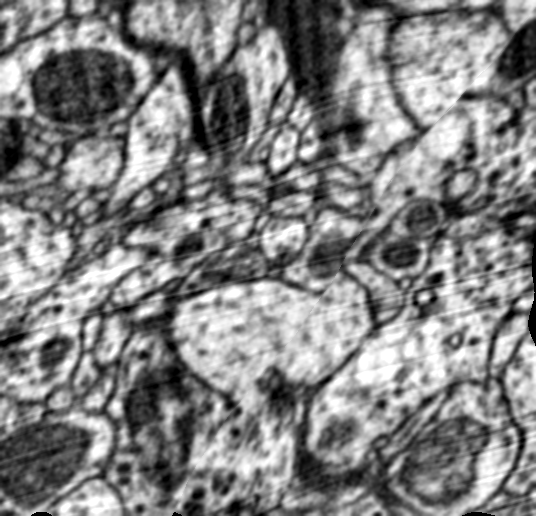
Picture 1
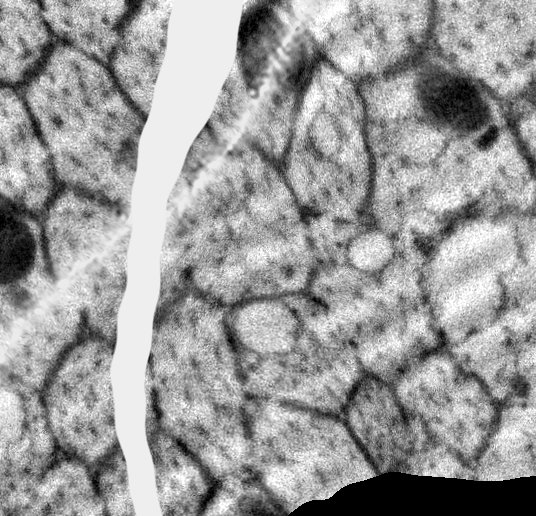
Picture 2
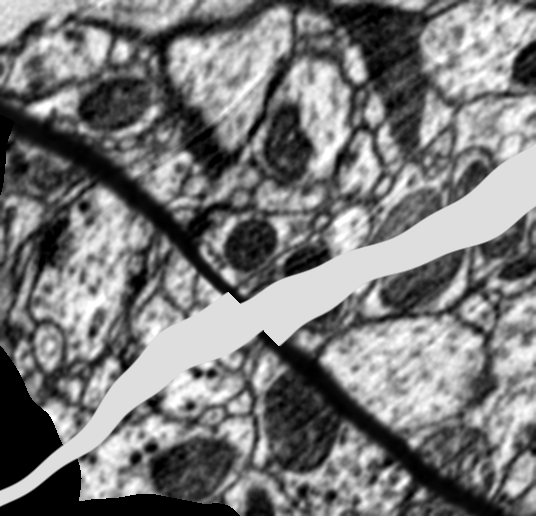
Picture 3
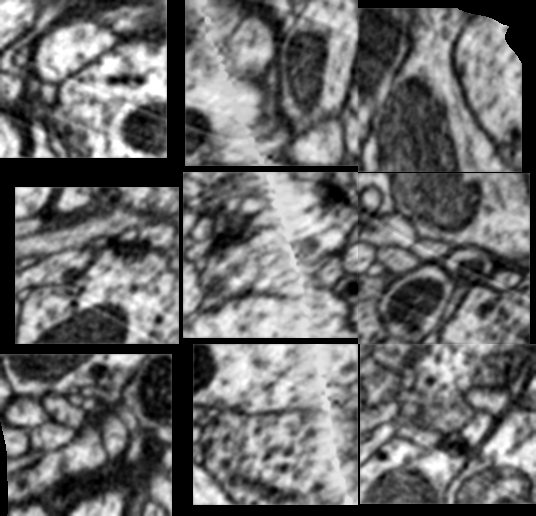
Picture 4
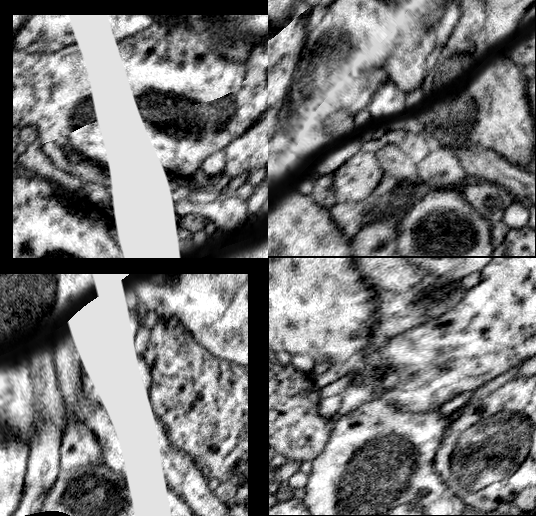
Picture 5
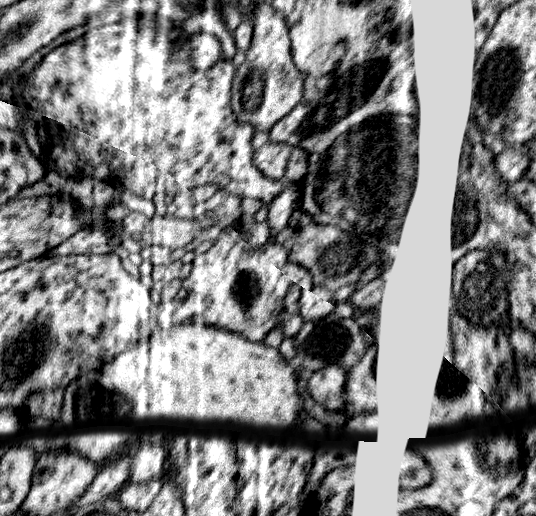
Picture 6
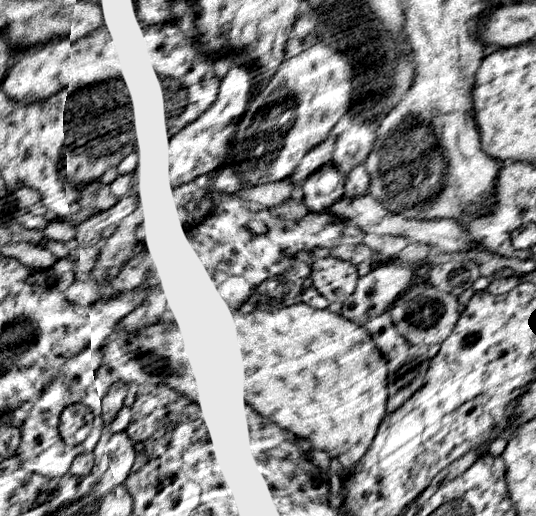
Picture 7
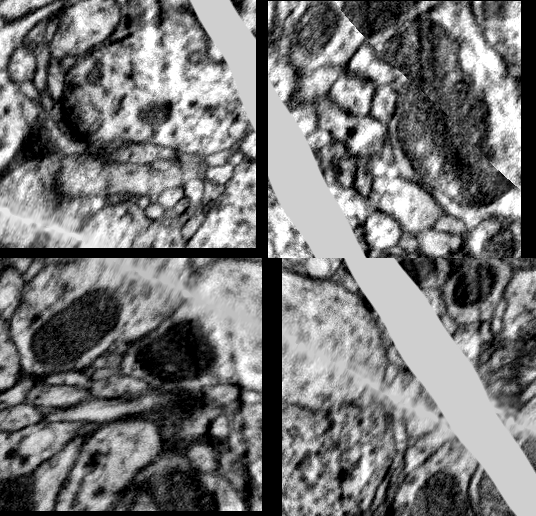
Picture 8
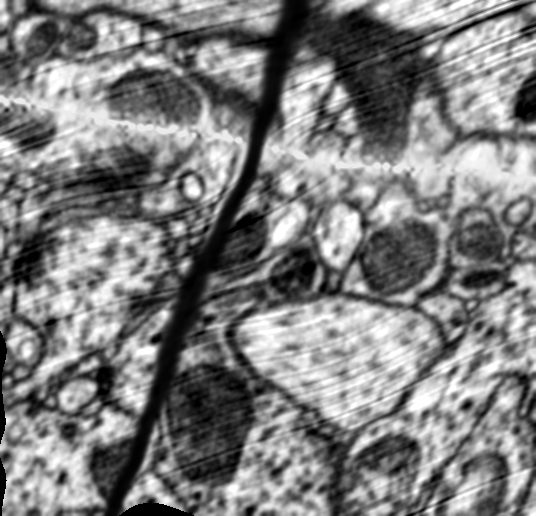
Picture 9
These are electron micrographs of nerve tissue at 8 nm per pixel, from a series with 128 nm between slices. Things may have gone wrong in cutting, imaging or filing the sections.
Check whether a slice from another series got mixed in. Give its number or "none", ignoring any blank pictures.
2

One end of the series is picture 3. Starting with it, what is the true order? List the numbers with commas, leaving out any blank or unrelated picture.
3, 9, 1, 7, 5, 4, 8, 6

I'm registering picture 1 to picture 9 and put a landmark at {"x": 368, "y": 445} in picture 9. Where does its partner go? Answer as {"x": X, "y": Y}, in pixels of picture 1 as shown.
{"x": 320, "y": 410}

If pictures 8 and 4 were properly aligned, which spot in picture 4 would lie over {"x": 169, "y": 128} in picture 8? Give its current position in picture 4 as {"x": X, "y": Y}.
{"x": 201, "y": 146}

